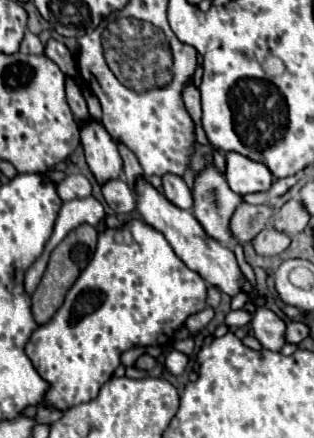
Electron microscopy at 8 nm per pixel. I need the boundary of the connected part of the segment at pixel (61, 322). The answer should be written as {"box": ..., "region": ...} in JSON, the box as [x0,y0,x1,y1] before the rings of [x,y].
{"box":[25,219,207,411],"region":[[[131,219],[129,223],[125,223],[123,227],[117,227],[117,229],[109,229],[109,227],[107,227],[105,231],[99,233],[97,251],[95,251],[91,263],[85,267],[85,271],[77,277],[77,281],[73,283],[73,287],[67,291],[65,303],[59,307],[59,311],[53,315],[53,319],[51,319],[49,323],[41,325],[41,327],[31,335],[29,343],[25,345],[27,357],[31,359],[31,363],[33,363],[33,367],[37,369],[37,373],[39,373],[45,381],[51,383],[51,389],[47,391],[45,401],[51,403],[53,407],[59,407],[61,411],[67,411],[69,407],[75,407],[75,405],[79,405],[79,403],[85,403],[85,401],[95,399],[95,395],[99,393],[101,385],[103,385],[105,381],[109,381],[109,379],[113,377],[113,371],[119,367],[119,357],[121,357],[123,351],[127,351],[127,349],[131,349],[131,347],[135,347],[135,345],[141,345],[141,347],[149,347],[149,345],[165,347],[165,345],[171,345],[171,343],[173,343],[173,337],[175,337],[175,333],[177,333],[177,329],[183,327],[185,319],[187,319],[189,315],[193,315],[193,313],[203,311],[205,307],[207,307],[207,283],[205,283],[195,271],[191,271],[191,269],[175,255],[175,251],[171,249],[171,245],[167,243],[167,239],[165,239],[159,231],[155,231],[155,229],[153,229],[151,225],[147,225],[143,219]]]}

